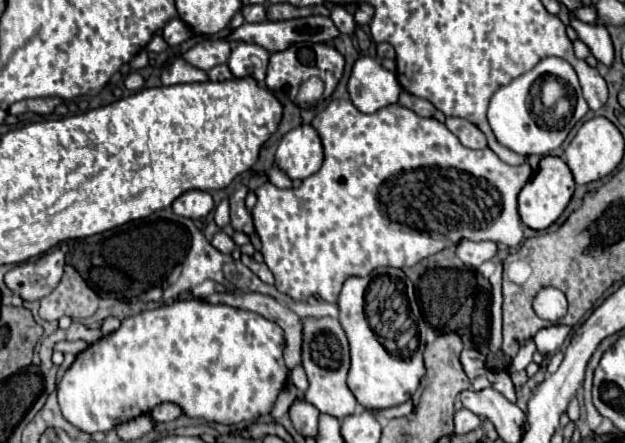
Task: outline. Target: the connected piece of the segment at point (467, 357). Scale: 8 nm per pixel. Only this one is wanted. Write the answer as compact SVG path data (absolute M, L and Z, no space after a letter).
M465 348L465 350L461 352L459 360L461 360L463 370L465 370L465 374L469 376L469 380L475 380L477 376L485 374L485 366L483 366L485 356L483 356L481 352L477 352L477 350L473 350L473 348Z

